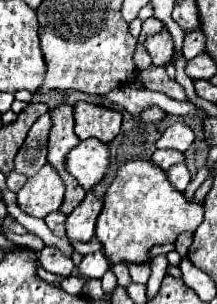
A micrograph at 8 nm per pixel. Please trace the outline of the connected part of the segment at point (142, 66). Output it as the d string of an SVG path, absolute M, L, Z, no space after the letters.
M136 44L136 48L134 48L134 64L136 64L136 70L146 70L152 64L152 60L146 54L146 48L142 44Z

